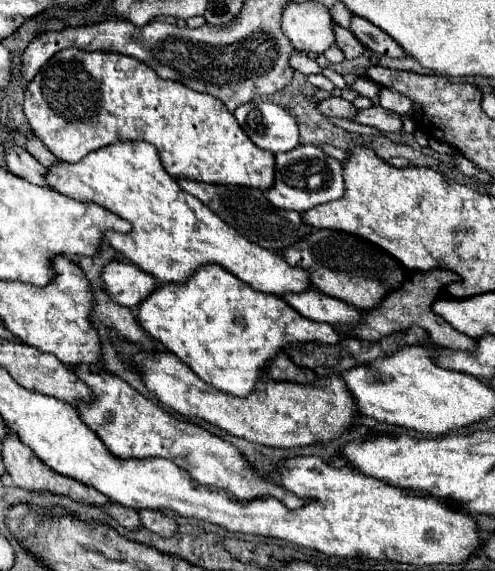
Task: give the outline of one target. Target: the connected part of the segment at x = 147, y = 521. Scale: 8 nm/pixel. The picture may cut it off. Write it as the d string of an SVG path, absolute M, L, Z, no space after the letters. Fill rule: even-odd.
M148 510L148 512L138 512L138 514L140 514L140 522L142 522L142 526L148 528L150 532L154 532L154 534L170 536L170 534L176 532L176 526L178 526L176 520L164 516L160 510L156 510L156 512Z

